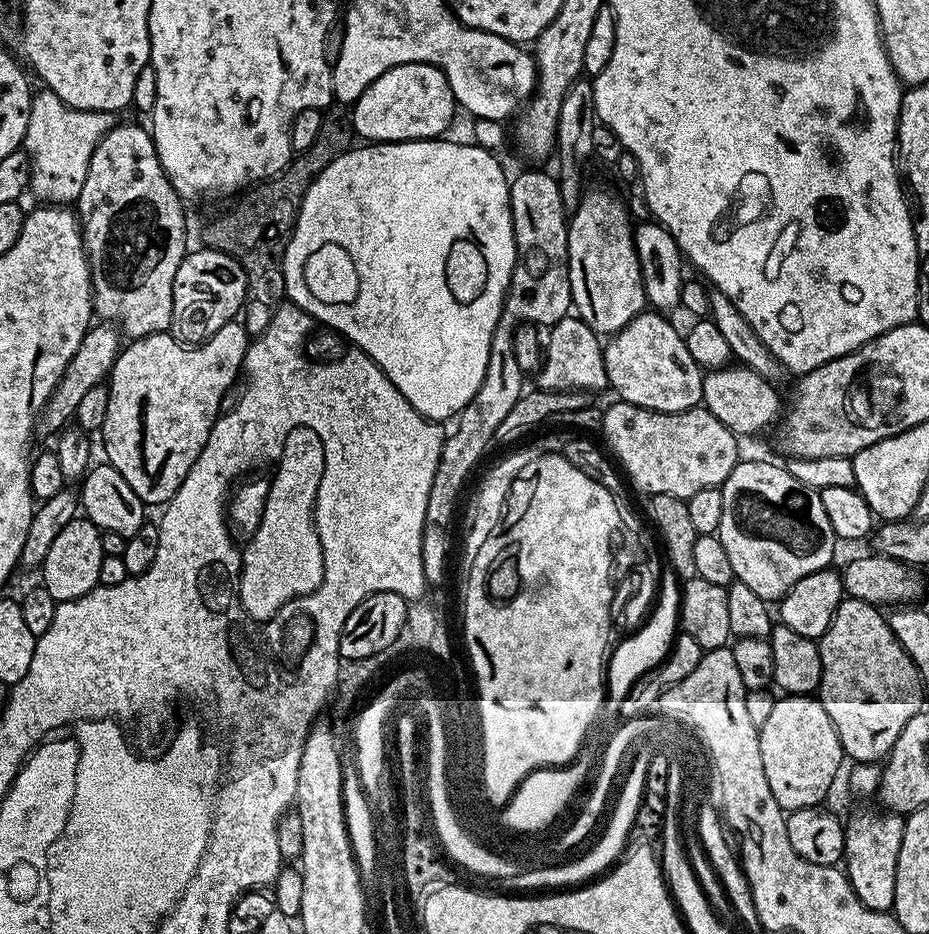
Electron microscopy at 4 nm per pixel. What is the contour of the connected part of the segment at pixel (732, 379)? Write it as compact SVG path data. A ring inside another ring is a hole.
M743 366L713 368L704 377L703 407L707 408L722 426L726 426L737 437L756 436L775 425L782 416L782 400L776 393L777 385L762 378L754 370Z

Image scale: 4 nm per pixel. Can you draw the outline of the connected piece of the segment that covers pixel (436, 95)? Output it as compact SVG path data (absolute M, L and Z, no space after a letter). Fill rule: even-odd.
M403 64L386 70L351 105L352 130L364 142L399 142L402 140L434 140L445 135L452 124L452 115L458 112L450 82L441 68L432 64Z

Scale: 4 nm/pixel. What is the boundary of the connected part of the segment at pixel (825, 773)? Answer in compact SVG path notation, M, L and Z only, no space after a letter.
M812 694L781 695L774 699L774 710L770 710L766 722L762 722L758 731L762 770L766 770L766 782L770 782L770 790L778 806L788 812L797 812L800 808L815 808L823 805L824 795L831 790L832 783L840 772L840 763L845 763L846 757L842 742L838 738L838 730L834 730L834 722L830 722L830 714L826 714L826 706L822 706L820 699Z

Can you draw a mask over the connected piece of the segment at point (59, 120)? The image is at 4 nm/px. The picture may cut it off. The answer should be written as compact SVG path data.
M40 90L32 97L30 106L30 126L26 126L26 138L22 145L23 151L28 153L32 165L30 181L31 195L36 195L37 201L48 206L68 206L75 202L82 194L82 182L88 173L90 158L98 146L98 142L111 128L114 127L114 116L110 112L95 112L94 110L78 110L66 106L58 94L47 90Z

